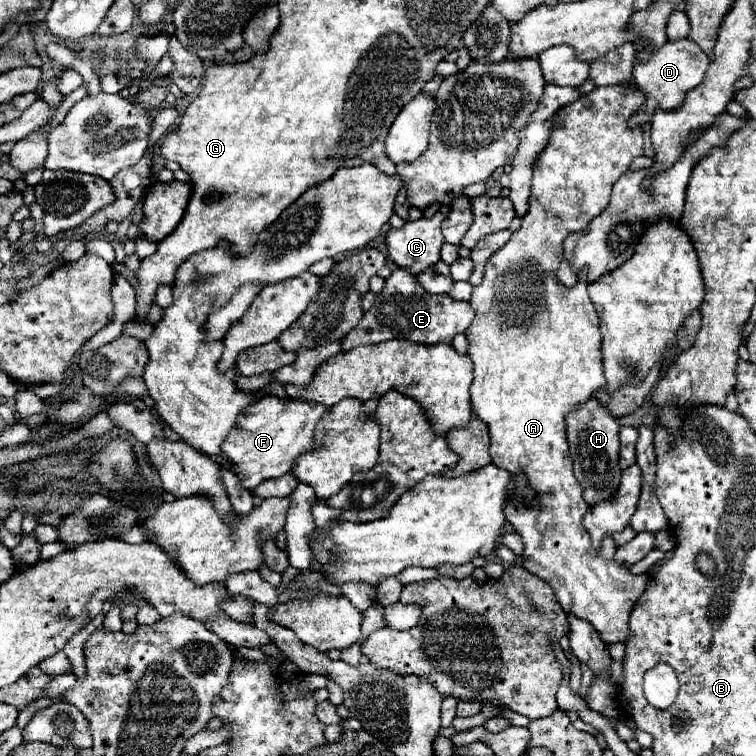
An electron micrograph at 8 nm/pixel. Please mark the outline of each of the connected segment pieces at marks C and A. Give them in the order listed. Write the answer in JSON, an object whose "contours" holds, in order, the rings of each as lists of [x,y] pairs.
{"contours":[[[[437,211],[429,219],[421,217],[417,221],[407,221],[401,229],[391,229],[387,233],[389,259],[413,275],[419,275],[427,267],[435,265],[443,245],[441,223],[443,213]]],[[[595,87],[591,93],[581,95],[577,101],[563,105],[555,113],[549,143],[533,163],[529,201],[531,207],[521,219],[521,227],[511,235],[509,243],[489,259],[483,281],[481,285],[473,287],[473,297],[469,301],[475,309],[475,319],[465,331],[465,337],[469,341],[467,355],[475,365],[471,405],[473,413],[483,423],[487,423],[487,427],[473,415],[465,429],[453,429],[453,433],[447,435],[449,449],[459,455],[459,463],[445,473],[447,477],[459,477],[463,473],[477,471],[483,465],[489,465],[491,459],[497,467],[503,467],[513,475],[525,475],[527,487],[531,487],[535,493],[533,503],[519,505],[513,495],[513,483],[509,485],[511,497],[505,503],[507,521],[523,537],[523,567],[531,575],[549,583],[563,611],[591,623],[607,645],[627,643],[631,635],[629,615],[645,589],[647,577],[633,575],[629,567],[615,561],[617,545],[613,537],[603,539],[597,551],[587,529],[583,527],[583,515],[589,511],[589,505],[585,503],[581,485],[573,475],[573,459],[565,435],[565,417],[581,403],[585,403],[595,389],[601,389],[605,385],[605,373],[599,317],[587,295],[587,279],[579,277],[579,283],[569,289],[557,279],[557,267],[561,261],[565,237],[573,231],[583,231],[593,217],[601,215],[601,211],[609,203],[613,183],[629,169],[633,157],[643,155],[641,127],[629,129],[627,125],[627,119],[643,105],[643,101],[645,95],[637,87]]]]}

